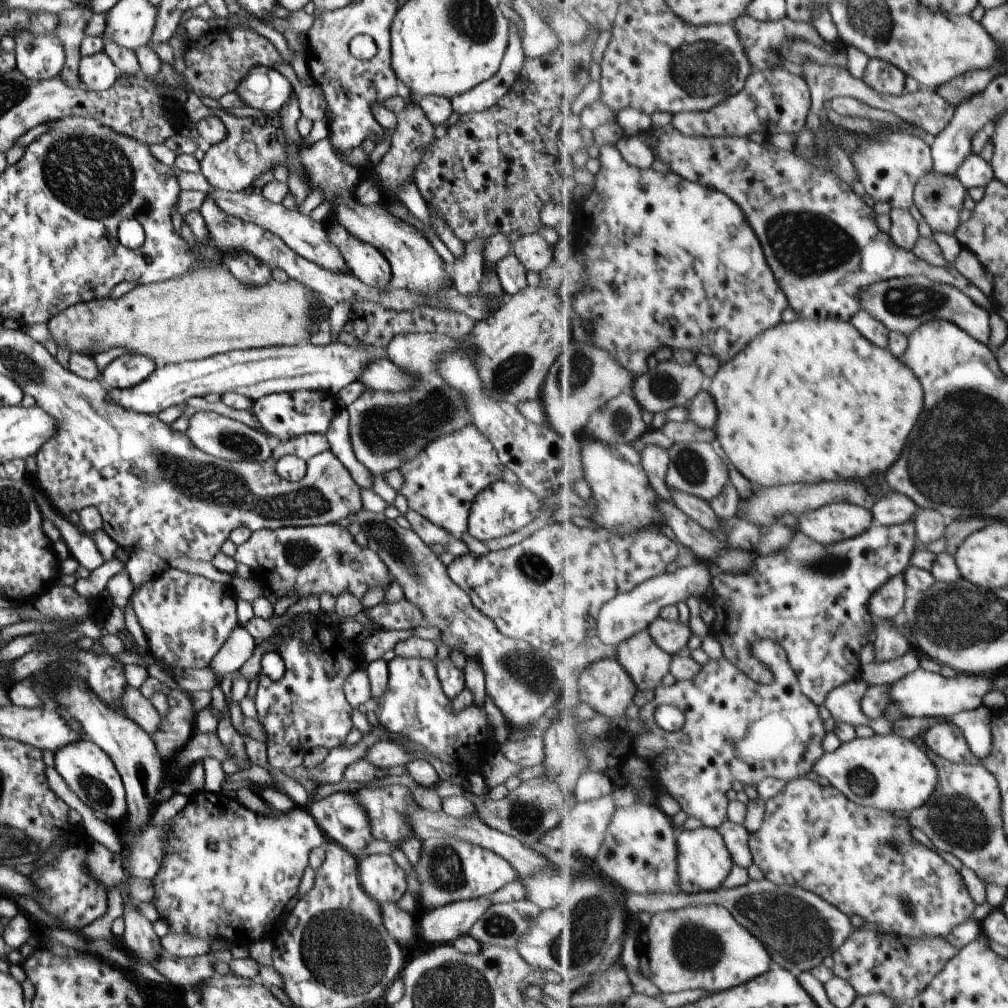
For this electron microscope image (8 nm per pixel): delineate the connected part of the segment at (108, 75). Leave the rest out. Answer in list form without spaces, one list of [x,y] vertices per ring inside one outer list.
[[[103,51],[79,59],[78,79],[89,91],[107,90],[118,75],[118,70]]]

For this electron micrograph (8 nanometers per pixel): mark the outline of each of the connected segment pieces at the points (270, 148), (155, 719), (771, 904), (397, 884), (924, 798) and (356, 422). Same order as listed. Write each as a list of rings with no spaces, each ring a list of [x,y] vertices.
[[[208,108],[211,116],[217,117],[225,127],[226,133],[217,144],[211,145],[204,152],[199,163],[199,172],[205,180],[219,191],[236,193],[252,187],[252,182],[259,174],[272,171],[274,166],[285,167],[286,152],[282,149],[283,134],[280,127],[278,112],[268,112],[266,119],[256,119],[250,116],[236,117],[228,115],[218,108]]]
[[[126,684],[120,702],[121,710],[125,717],[141,727],[148,735],[158,729],[160,716],[148,700],[141,693]]]
[[[765,878],[762,881],[749,880],[748,883],[733,888],[719,887],[714,891],[679,894],[651,893],[642,895],[629,893],[626,898],[627,910],[631,918],[639,912],[655,913],[669,909],[709,905],[723,905],[747,930],[750,930],[766,947],[772,959],[783,968],[799,976],[822,965],[827,956],[833,956],[837,949],[857,930],[848,914],[839,910],[821,895],[799,886],[781,886]]]
[[[373,853],[358,860],[358,881],[375,902],[398,903],[406,890],[405,873],[389,855]]]
[[[874,734],[843,743],[835,752],[822,756],[814,766],[817,775],[824,776],[831,785],[858,805],[886,811],[911,813],[923,806],[936,792],[940,782],[939,770],[915,739],[897,734]]]
[[[415,333],[395,335],[386,344],[383,353],[401,372],[409,377],[413,376],[414,385],[409,390],[399,392],[363,391],[351,404],[346,406],[348,412],[348,439],[354,457],[372,474],[372,491],[391,505],[396,492],[387,485],[383,477],[388,470],[398,469],[404,462],[415,458],[415,455],[428,445],[433,439],[451,434],[467,425],[472,424],[472,414],[466,407],[464,396],[451,388],[437,372],[438,362],[454,351],[465,354],[458,346],[458,342],[447,335],[439,333]]]

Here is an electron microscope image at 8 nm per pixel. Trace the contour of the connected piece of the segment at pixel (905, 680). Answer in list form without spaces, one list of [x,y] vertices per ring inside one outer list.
[[[920,666],[912,673],[907,674],[892,684],[890,695],[892,704],[897,704],[902,715],[908,717],[952,717],[953,715],[972,711],[983,706],[983,698],[992,691],[992,677],[960,673],[956,677],[945,678],[945,676],[928,671]]]

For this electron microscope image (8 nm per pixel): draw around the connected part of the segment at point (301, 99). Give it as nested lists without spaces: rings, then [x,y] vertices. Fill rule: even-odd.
[[[277,63],[274,69],[282,73],[290,82],[292,92],[296,96],[298,102],[300,116],[309,118],[312,122],[324,119],[327,116],[326,102],[323,93],[316,84],[313,83],[306,87],[301,86],[289,63]]]

